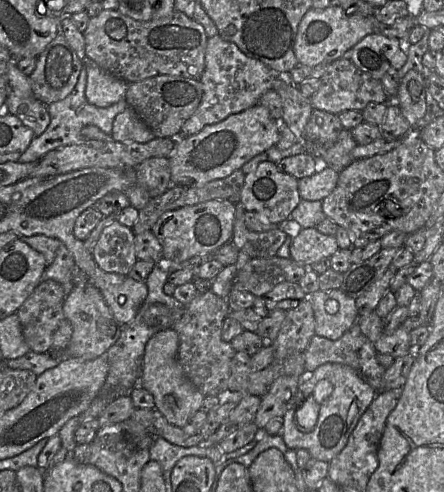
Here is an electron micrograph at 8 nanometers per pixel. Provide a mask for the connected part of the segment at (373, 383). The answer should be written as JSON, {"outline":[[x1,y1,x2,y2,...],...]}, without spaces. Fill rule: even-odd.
{"outline":[[355,323,336,341,314,335,304,351,305,370,306,373,312,374,316,368,326,363,339,363,347,365,353,368,366,383,378,392,383,389,383,377,386,369,377,362,377,353,378,352,372,342,361,332,359,326]]}

